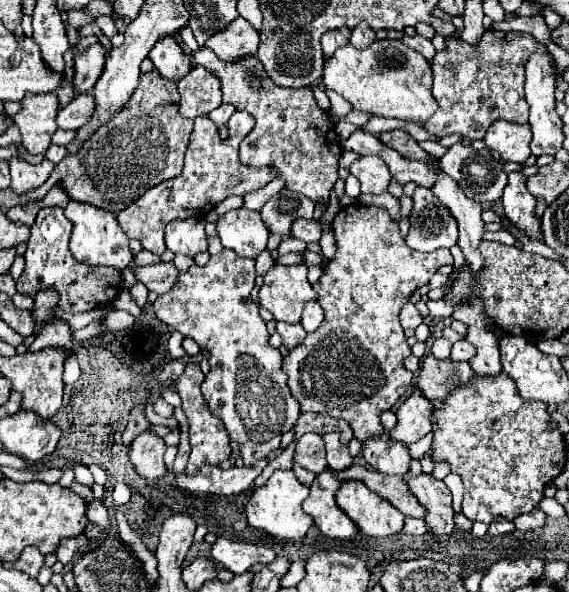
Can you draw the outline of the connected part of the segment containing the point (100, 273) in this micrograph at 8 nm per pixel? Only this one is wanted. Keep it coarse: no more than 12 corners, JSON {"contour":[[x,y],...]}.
{"contour":[[62,207],[40,209],[18,293],[58,291],[84,313],[112,303],[122,273],[78,263]]}

